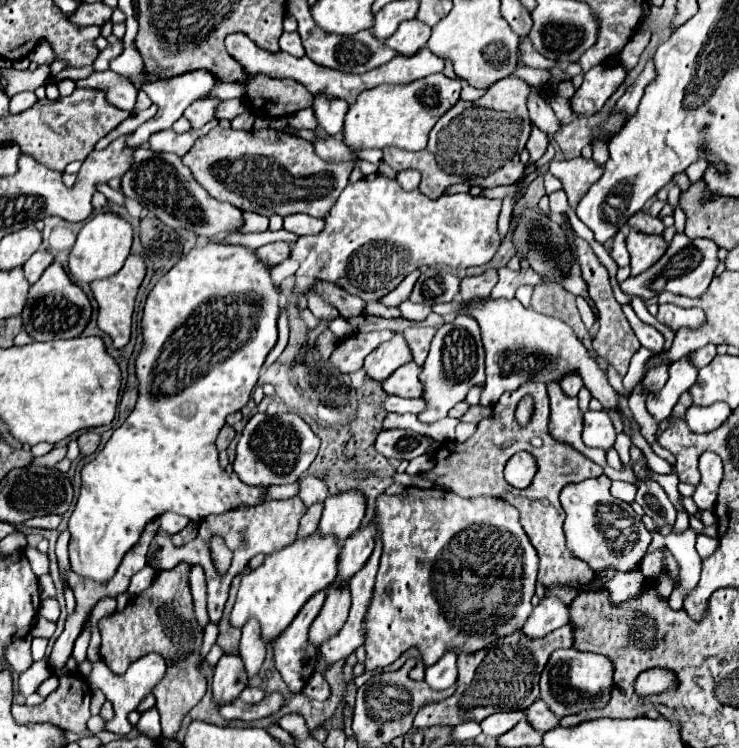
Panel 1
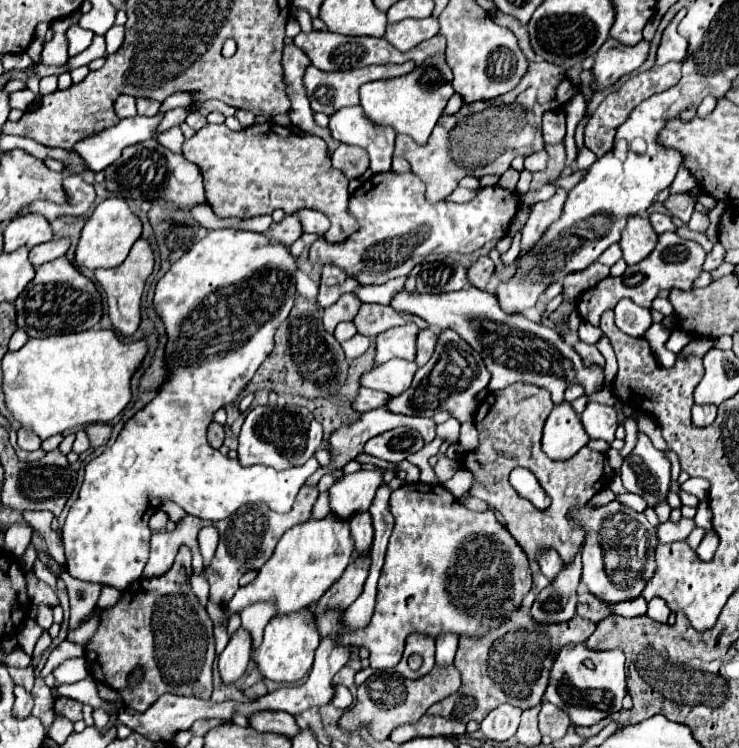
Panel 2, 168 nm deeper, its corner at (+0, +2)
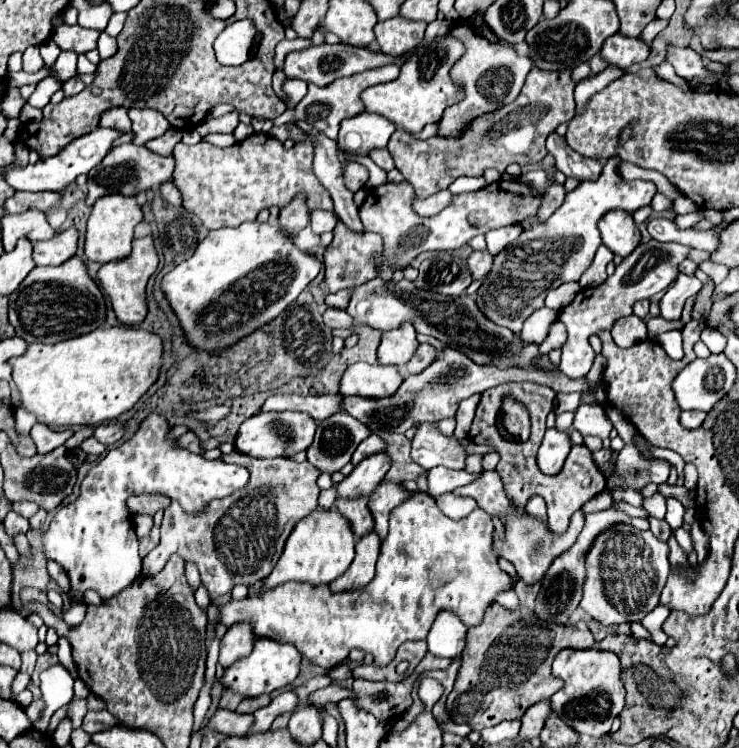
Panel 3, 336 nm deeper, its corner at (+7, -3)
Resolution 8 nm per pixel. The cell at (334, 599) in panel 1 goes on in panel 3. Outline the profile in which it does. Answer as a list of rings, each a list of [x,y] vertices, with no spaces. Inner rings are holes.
[[[375,531],[361,537],[355,545],[353,563],[349,565],[349,569],[339,579],[329,583],[329,589],[333,593],[363,589],[375,575],[375,561],[377,561],[377,555],[379,555],[379,547],[381,547],[381,541],[377,539]]]

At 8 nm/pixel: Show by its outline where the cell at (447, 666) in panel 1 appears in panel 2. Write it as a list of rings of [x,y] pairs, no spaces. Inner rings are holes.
[[[440,634],[436,640],[436,664],[450,666],[454,662],[454,654],[458,648],[458,634]]]

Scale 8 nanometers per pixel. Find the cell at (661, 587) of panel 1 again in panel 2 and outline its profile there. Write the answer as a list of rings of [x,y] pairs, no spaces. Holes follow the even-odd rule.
[[[652,598],[648,602],[648,618],[656,620],[656,622],[668,622],[668,616],[670,616],[670,608],[668,604],[662,602],[662,598]]]

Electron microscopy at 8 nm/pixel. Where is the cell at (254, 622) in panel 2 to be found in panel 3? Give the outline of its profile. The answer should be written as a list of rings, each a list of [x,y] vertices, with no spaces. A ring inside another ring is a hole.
[[[413,493],[391,511],[389,535],[381,543],[377,559],[377,573],[373,581],[359,591],[331,593],[327,585],[313,587],[309,583],[283,583],[265,595],[249,595],[241,601],[221,605],[221,623],[231,627],[235,623],[251,623],[255,637],[269,637],[273,641],[295,645],[313,665],[331,669],[347,659],[351,649],[361,649],[373,655],[377,667],[385,667],[395,659],[397,647],[405,641],[425,639],[439,611],[453,611],[467,627],[477,627],[483,621],[487,607],[495,597],[513,587],[513,579],[505,573],[493,553],[493,521],[485,511],[475,509],[471,515],[455,521],[443,515],[429,493]]]

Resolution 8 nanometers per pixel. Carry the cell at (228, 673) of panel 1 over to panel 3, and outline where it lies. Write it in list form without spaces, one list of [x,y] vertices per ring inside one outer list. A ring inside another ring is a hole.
[[[239,623],[229,627],[225,637],[221,639],[219,663],[227,669],[231,663],[247,657],[253,651],[253,643],[255,643],[255,635],[249,623]]]

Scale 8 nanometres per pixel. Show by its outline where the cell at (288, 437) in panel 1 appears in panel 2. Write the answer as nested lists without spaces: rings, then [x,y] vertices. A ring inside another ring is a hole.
[[[256,406],[248,412],[238,444],[238,460],[244,466],[264,464],[276,470],[286,470],[294,466],[302,466],[312,458],[314,450],[322,442],[322,426],[316,422],[310,410],[300,406]]]

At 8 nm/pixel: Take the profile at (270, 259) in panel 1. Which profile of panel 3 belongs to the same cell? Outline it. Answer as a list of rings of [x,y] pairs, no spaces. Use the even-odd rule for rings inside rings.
[[[297,195],[297,199],[293,199],[293,203],[289,203],[289,207],[281,209],[279,225],[281,225],[283,233],[289,237],[295,237],[301,229],[305,229],[309,225],[309,209],[305,205],[303,195]]]

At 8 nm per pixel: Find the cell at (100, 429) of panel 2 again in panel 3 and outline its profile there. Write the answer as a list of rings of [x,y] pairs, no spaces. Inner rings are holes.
[[[101,423],[99,427],[95,427],[93,437],[103,445],[111,445],[123,437],[123,425],[121,423]]]

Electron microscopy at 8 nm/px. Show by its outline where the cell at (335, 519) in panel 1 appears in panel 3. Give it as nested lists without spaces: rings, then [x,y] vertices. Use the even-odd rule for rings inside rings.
[[[377,453],[371,457],[365,457],[341,483],[335,485],[337,497],[343,499],[357,499],[367,493],[373,493],[373,489],[383,481],[385,473],[389,471],[389,457],[387,453]]]

